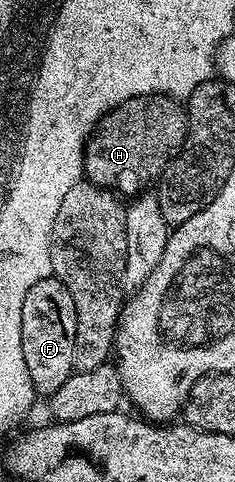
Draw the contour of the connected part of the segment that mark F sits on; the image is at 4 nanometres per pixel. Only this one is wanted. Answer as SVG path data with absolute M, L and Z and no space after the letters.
M54 275L41 279L41 283L33 283L29 287L29 295L25 295L25 303L21 307L21 351L25 351L25 367L29 367L29 379L33 379L33 387L40 398L50 399L75 372L73 359L73 339L77 335L77 311L73 307L73 295Z

